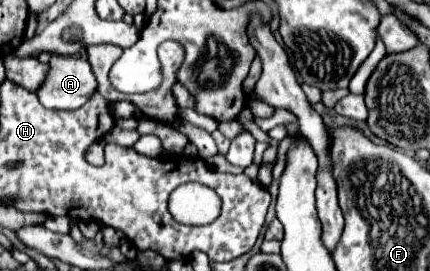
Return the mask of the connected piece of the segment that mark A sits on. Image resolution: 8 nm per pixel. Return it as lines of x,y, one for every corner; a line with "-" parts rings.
52,55
48,79
36,91
40,103
50,109
78,109
94,93
98,93
98,83
90,63
62,55

